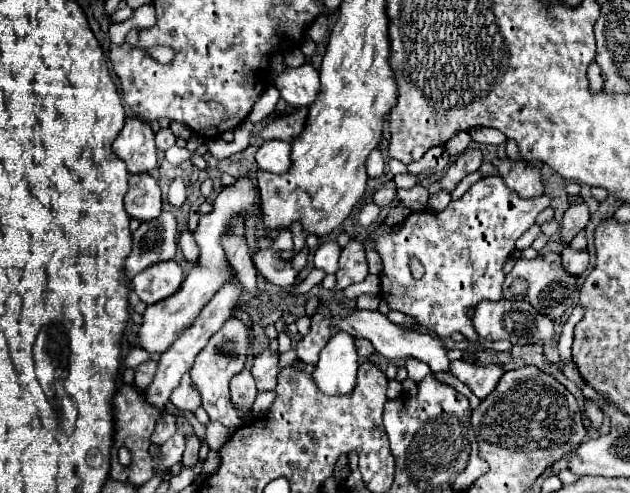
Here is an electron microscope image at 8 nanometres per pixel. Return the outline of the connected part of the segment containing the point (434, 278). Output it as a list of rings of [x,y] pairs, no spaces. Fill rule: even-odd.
[[[497,175],[473,183],[467,193],[451,201],[443,213],[411,213],[401,231],[395,235],[379,235],[373,241],[373,249],[383,263],[379,275],[381,301],[385,301],[391,311],[411,317],[415,325],[433,331],[441,339],[459,331],[475,343],[477,333],[471,323],[471,311],[485,299],[503,299],[503,263],[515,251],[515,241],[535,225],[535,217],[545,207],[549,207],[547,195],[523,199]],[[411,257],[417,257],[425,267],[421,279],[413,279],[409,271]]]

